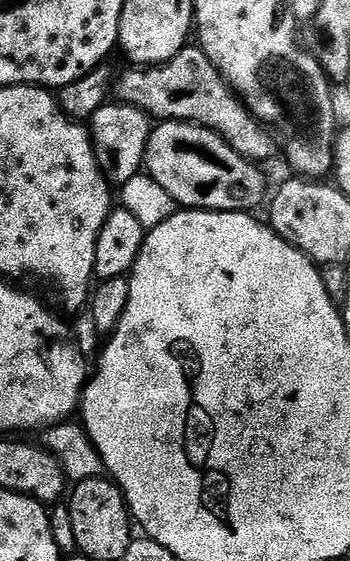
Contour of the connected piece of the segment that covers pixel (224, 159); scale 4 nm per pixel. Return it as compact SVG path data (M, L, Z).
M161 120L155 125L148 139L148 145L146 146L146 154L144 155L144 168L147 175L154 178L154 182L158 182L158 186L162 186L162 190L166 190L166 194L170 194L170 198L175 200L177 205L184 210L203 210L206 212L247 212L249 214L255 213L256 207L265 200L269 195L268 184L264 181L264 176L259 172L257 165L253 161L242 158L238 154L238 150L234 150L234 146L230 146L224 141L219 134L214 130L210 130L206 126L201 124L191 124L190 122L182 122L181 120Z

